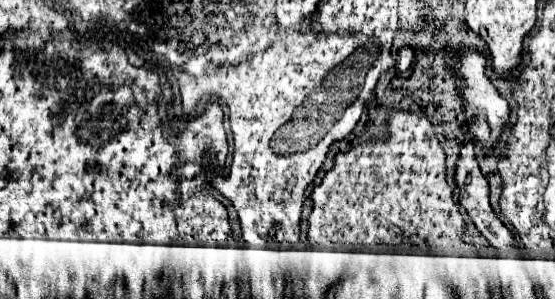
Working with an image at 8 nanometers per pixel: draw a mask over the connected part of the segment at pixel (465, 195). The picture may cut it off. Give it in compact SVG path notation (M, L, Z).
M471 140L461 146L459 160L457 160L457 166L455 166L455 184L457 184L459 194L461 194L461 196L459 196L459 202L461 202L461 206L467 210L467 214L471 216L471 220L475 222L477 230L479 230L495 248L507 250L509 256L519 256L519 252L517 252L515 246L513 246L513 234L503 226L503 222L495 216L495 212L493 212L493 208L491 208L491 204L489 204L489 182L487 182L487 178L481 174L481 168L479 168L479 164L477 164L477 160L475 160L475 146L473 146Z

